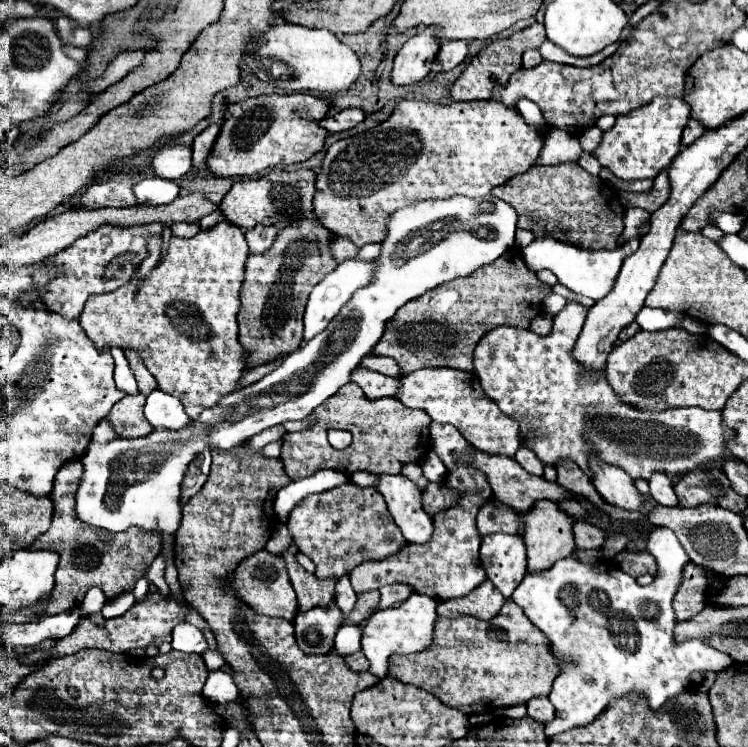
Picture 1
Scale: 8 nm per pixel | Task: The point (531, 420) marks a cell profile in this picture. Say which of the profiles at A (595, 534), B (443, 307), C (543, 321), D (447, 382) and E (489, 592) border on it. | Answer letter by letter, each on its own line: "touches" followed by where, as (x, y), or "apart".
A: apart
B: touches (487, 333)
C: touches (547, 333)
D: touches (498, 406)
E: apart

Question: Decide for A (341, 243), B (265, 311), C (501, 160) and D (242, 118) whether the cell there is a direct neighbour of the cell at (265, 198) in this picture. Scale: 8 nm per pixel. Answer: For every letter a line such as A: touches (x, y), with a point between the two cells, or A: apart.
A: apart
B: touches (295, 221)
C: touches (315, 191)
D: touches (248, 177)

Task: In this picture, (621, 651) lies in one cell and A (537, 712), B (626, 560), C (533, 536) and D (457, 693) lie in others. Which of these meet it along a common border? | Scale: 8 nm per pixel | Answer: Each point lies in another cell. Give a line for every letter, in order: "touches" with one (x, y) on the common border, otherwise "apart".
A: touches (553, 707)
B: touches (623, 570)
C: touches (550, 566)
D: touches (533, 624)

